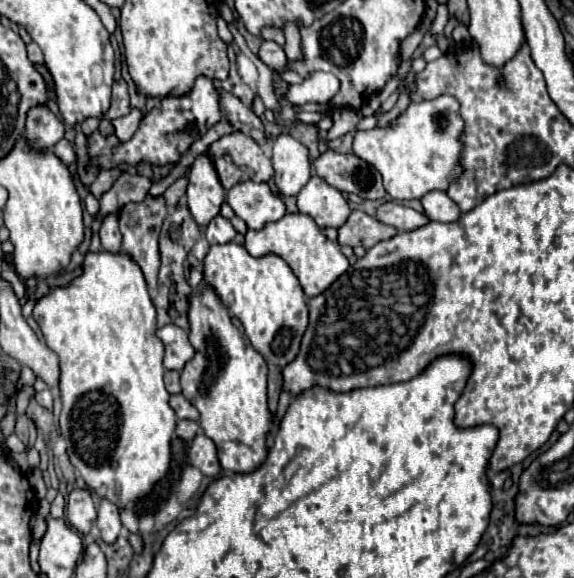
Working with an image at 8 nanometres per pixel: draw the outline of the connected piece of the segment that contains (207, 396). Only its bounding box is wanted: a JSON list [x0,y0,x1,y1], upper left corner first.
[181,285,271,473]

